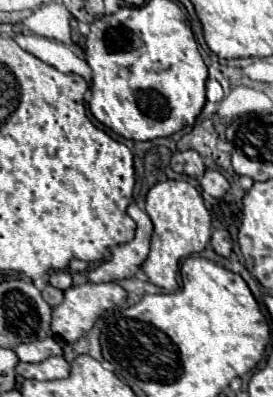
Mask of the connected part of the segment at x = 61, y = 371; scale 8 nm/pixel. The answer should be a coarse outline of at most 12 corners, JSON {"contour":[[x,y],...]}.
{"contour":[[48,357],[40,363],[18,363],[24,379],[54,381],[70,373],[64,357]]}

